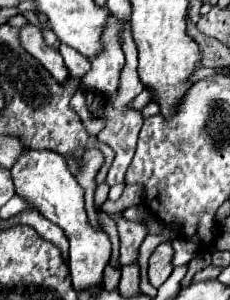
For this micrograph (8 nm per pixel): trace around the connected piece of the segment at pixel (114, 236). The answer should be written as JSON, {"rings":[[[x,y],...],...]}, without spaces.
{"rings":[[[98,216],[100,218],[100,222],[102,222],[102,226],[104,226],[104,230],[108,232],[108,236],[110,236],[110,240],[112,240],[112,264],[116,266],[116,268],[120,268],[120,264],[118,264],[118,246],[120,246],[120,242],[118,242],[118,232],[116,232],[116,224],[112,224],[112,220],[110,218],[106,218],[106,216]]]}

